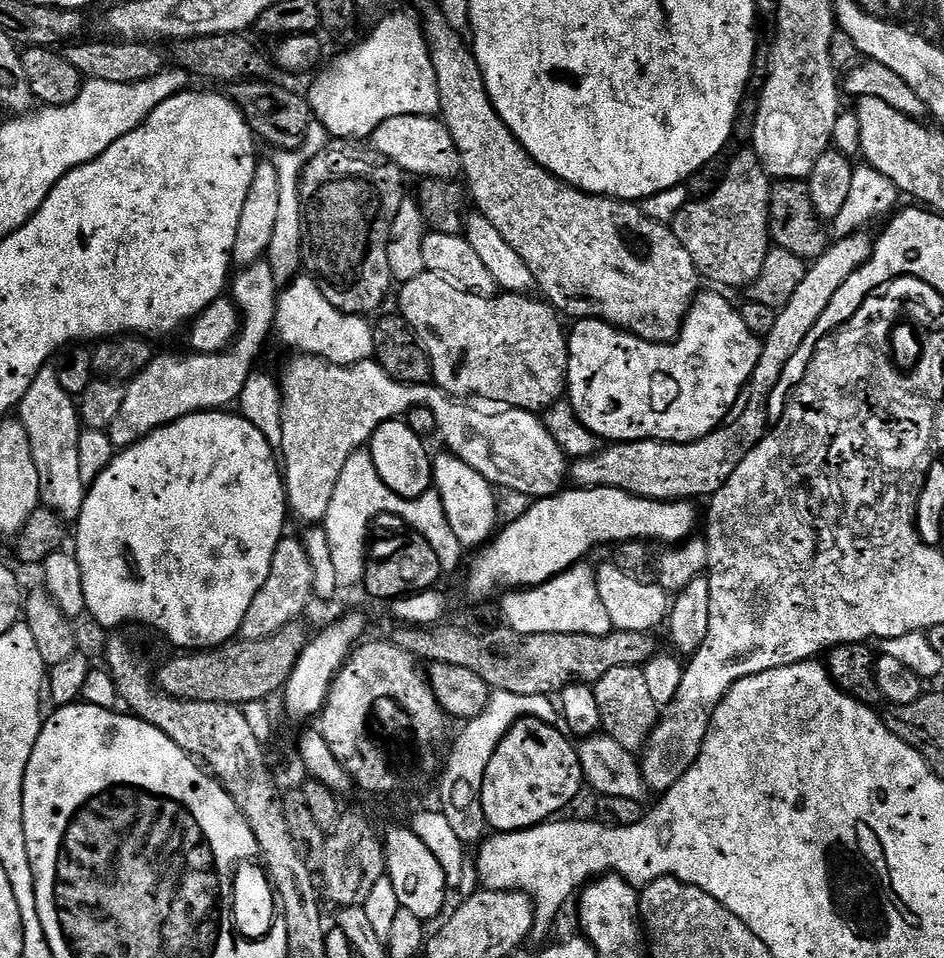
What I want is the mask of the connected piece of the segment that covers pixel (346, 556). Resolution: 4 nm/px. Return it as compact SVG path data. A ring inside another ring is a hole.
M361 450L350 454L346 466L342 466L342 474L338 474L338 486L334 486L334 494L330 498L330 510L326 510L322 527L326 538L330 542L330 555L334 562L334 571L341 589L347 590L361 583L364 579L364 566L370 547L368 540L368 527L375 516L401 516L407 527L412 528L430 546L434 546L434 554L438 554L441 573L448 574L461 564L466 556L464 545L458 542L454 530L450 530L446 513L435 490L424 492L418 498L407 500L382 482L378 470L374 466L371 451ZM464 556L464 557L463 557Z

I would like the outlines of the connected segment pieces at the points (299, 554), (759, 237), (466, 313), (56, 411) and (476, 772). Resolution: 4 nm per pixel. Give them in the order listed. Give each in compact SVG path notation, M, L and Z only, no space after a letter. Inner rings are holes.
M303 539L281 540L278 550L274 550L274 562L270 562L270 578L266 578L262 590L254 594L254 602L250 602L250 610L246 610L246 618L242 618L240 636L245 640L266 638L282 630L282 626L299 621L308 600L313 599L313 582L314 570L310 570L310 558L306 558Z
M740 152L728 168L723 169L724 180L714 194L689 202L672 219L672 235L686 246L688 259L694 262L697 273L709 280L709 285L747 289L762 270L762 262L770 247L768 215L773 181L756 153ZM721 284L721 285L720 285Z
M427 270L418 278L403 284L399 290L401 291L400 308L398 308L399 315L404 317L404 321L411 326L413 334L419 338L424 346L424 353L428 355L428 361L432 367L431 383L443 390L443 392L448 393L449 396L457 398L476 398L472 396L481 396L484 400L493 400L496 403L493 405L496 406L524 408L527 412L540 414L565 395L566 381L568 379L568 337L566 328L560 325L561 317L543 299L531 300L533 298L531 295L519 292L504 292L490 298L482 298L469 292L460 292L447 279L436 276Z
M45 366L32 379L26 394L18 405L18 419L26 426L34 466L38 466L40 503L54 510L65 522L74 522L80 516L86 495L86 485L78 467L78 438L82 431L77 401L58 383L55 367Z
M494 690L488 706L478 718L467 721L460 736L455 740L450 756L445 759L438 785L440 784L439 811L448 821L454 834L465 844L478 841L487 831L487 820L482 810L481 788L485 781L486 766L493 757L494 750L506 733L526 717L557 725L560 720L559 709L551 697L542 695L518 695L510 691Z

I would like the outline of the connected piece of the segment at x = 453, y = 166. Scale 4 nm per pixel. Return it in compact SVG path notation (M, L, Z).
M436 116L386 118L386 122L372 131L370 144L387 158L389 164L396 164L405 174L413 172L416 178L455 181L462 172L456 140L450 138L448 125Z

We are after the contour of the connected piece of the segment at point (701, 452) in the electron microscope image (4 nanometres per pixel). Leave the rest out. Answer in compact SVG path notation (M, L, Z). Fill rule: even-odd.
M867 231L855 232L853 236L839 237L829 243L828 248L817 260L808 264L808 272L798 282L798 290L790 294L784 308L779 309L774 322L774 330L763 337L760 346L758 366L754 366L754 374L748 379L746 391L749 394L747 407L743 415L734 422L725 423L710 434L698 438L694 442L675 444L665 440L630 440L612 442L601 447L593 456L581 456L570 464L570 480L573 485L582 488L621 488L632 496L641 496L647 500L687 500L696 502L699 496L711 498L738 470L738 462L758 446L770 431L768 419L768 403L770 394L774 394L774 386L778 378L782 378L782 370L786 370L786 362L794 358L798 346L806 342L806 334L822 318L822 310L838 292L838 286L854 274L867 262L872 253L873 237Z

